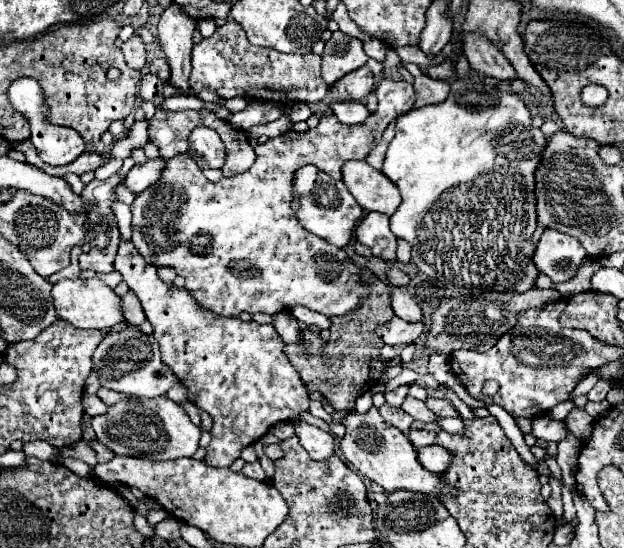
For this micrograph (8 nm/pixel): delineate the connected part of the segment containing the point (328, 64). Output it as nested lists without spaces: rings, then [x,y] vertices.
[[[338,30],[326,42],[326,48],[322,54],[322,80],[328,86],[332,86],[336,80],[364,66],[366,62],[368,62],[368,56],[362,50],[362,42]]]

